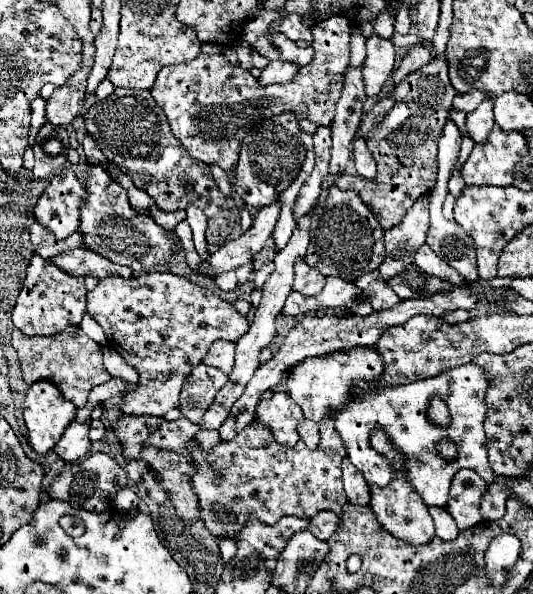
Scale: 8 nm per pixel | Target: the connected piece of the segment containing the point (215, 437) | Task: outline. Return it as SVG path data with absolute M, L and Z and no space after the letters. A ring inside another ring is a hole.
M199 430L197 436L195 436L195 442L197 442L201 448L209 450L209 448L213 448L215 444L221 442L221 434L219 434L219 430Z

